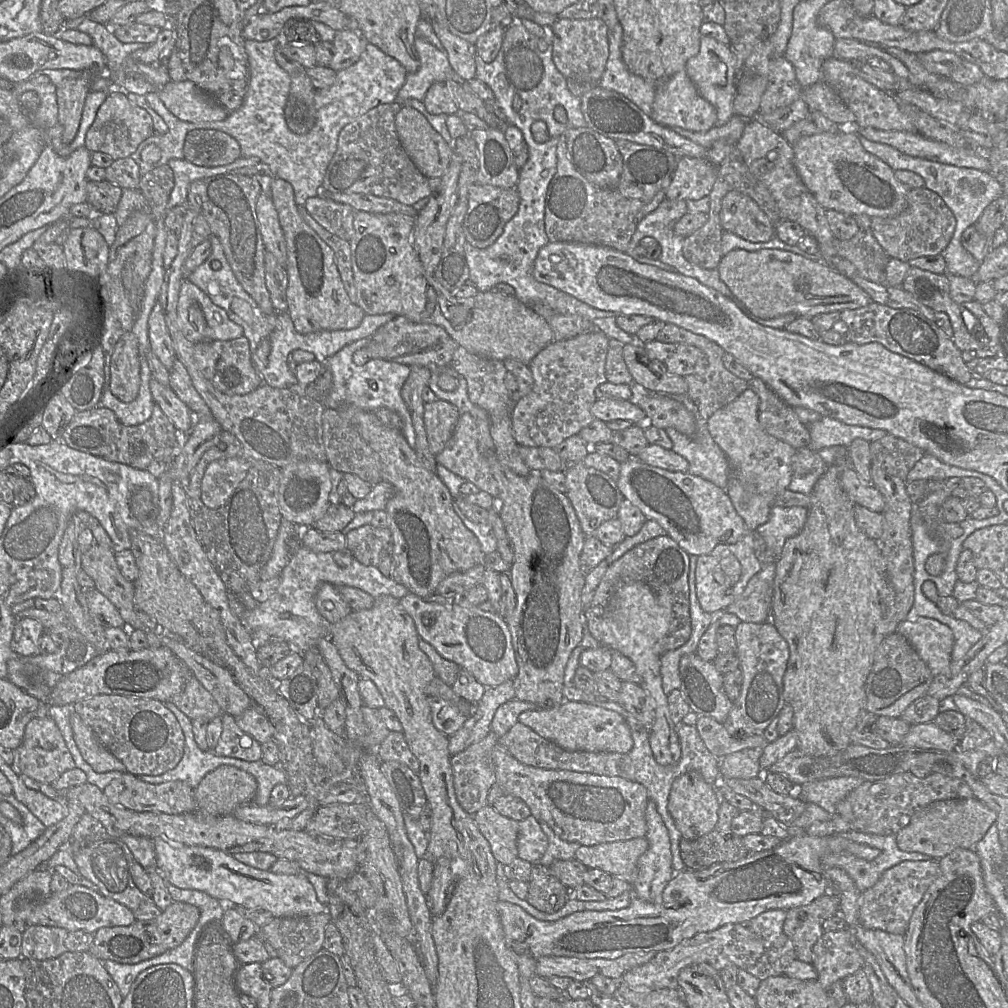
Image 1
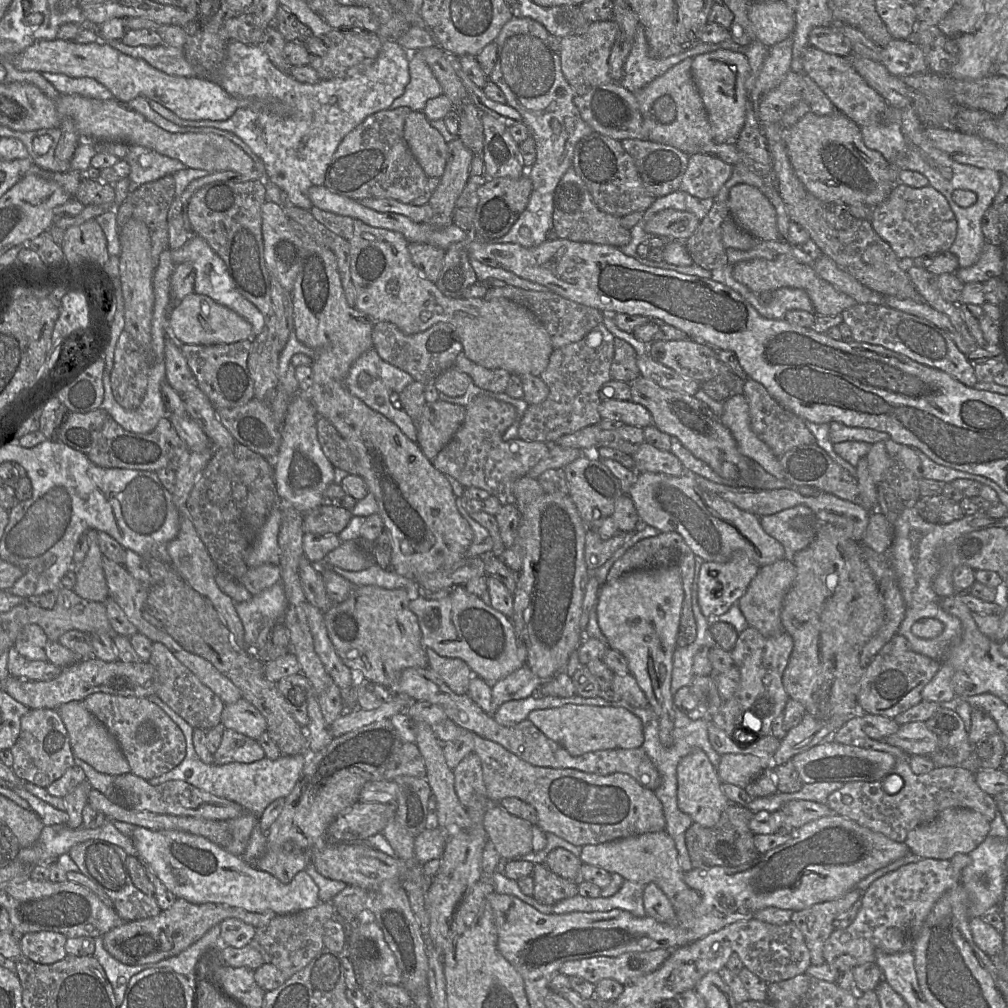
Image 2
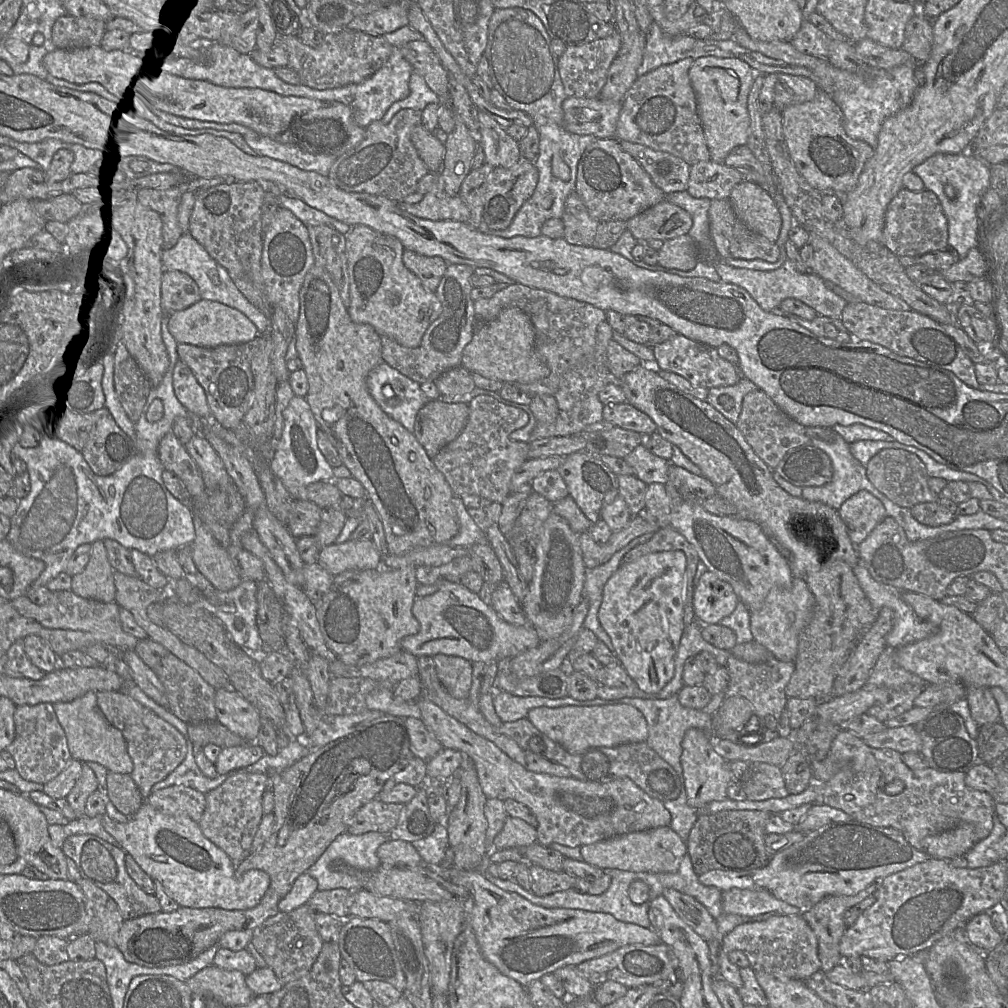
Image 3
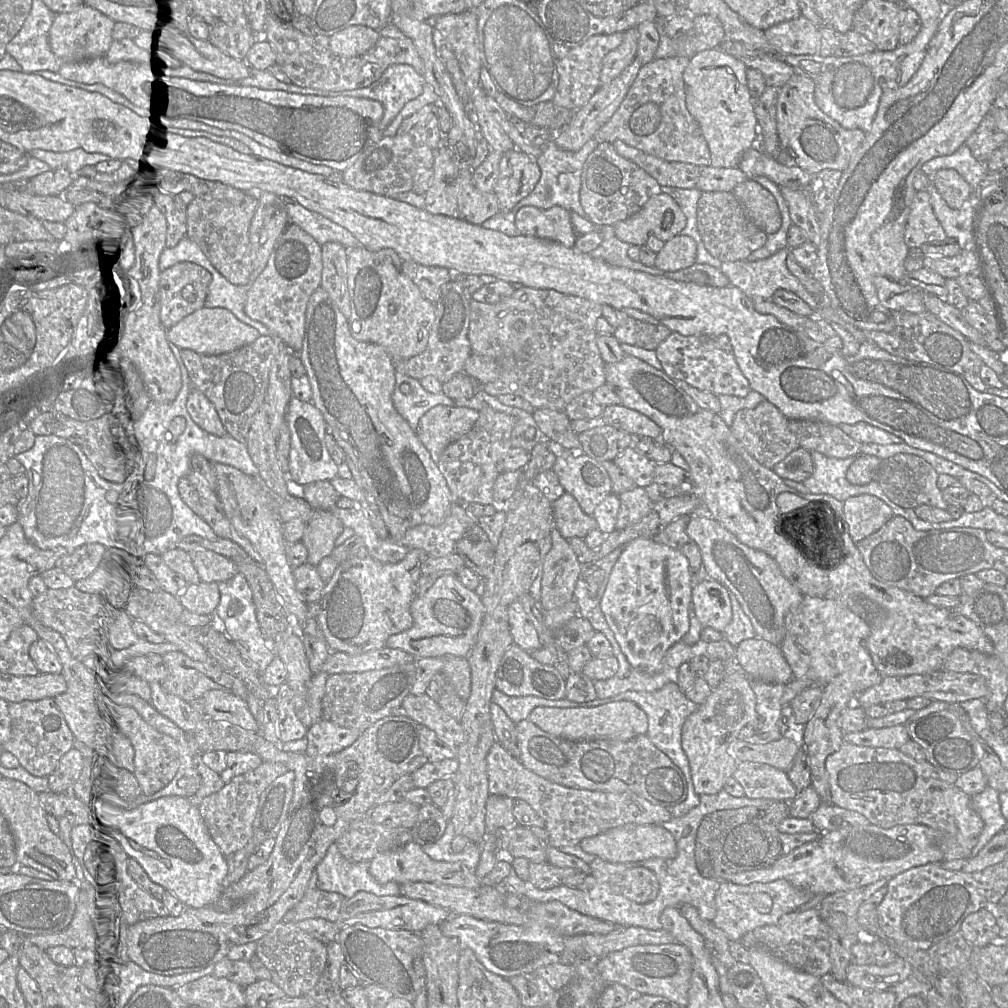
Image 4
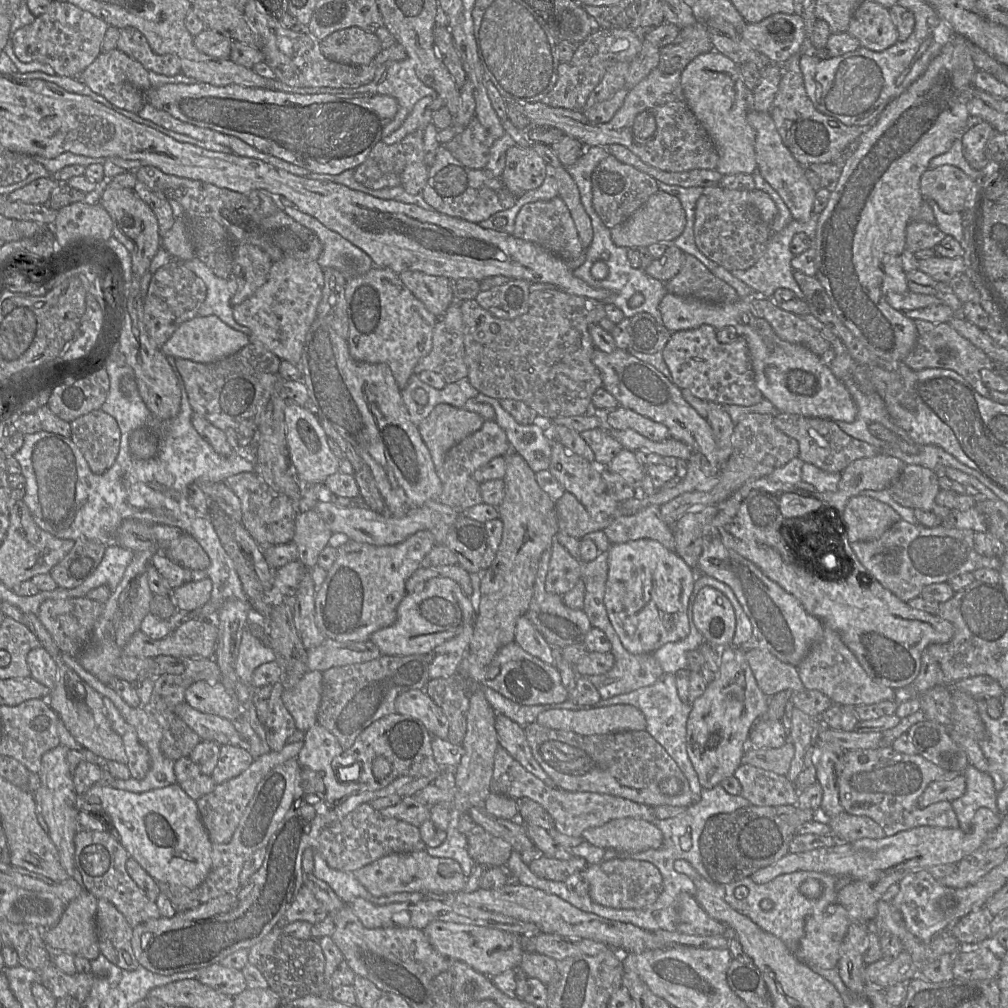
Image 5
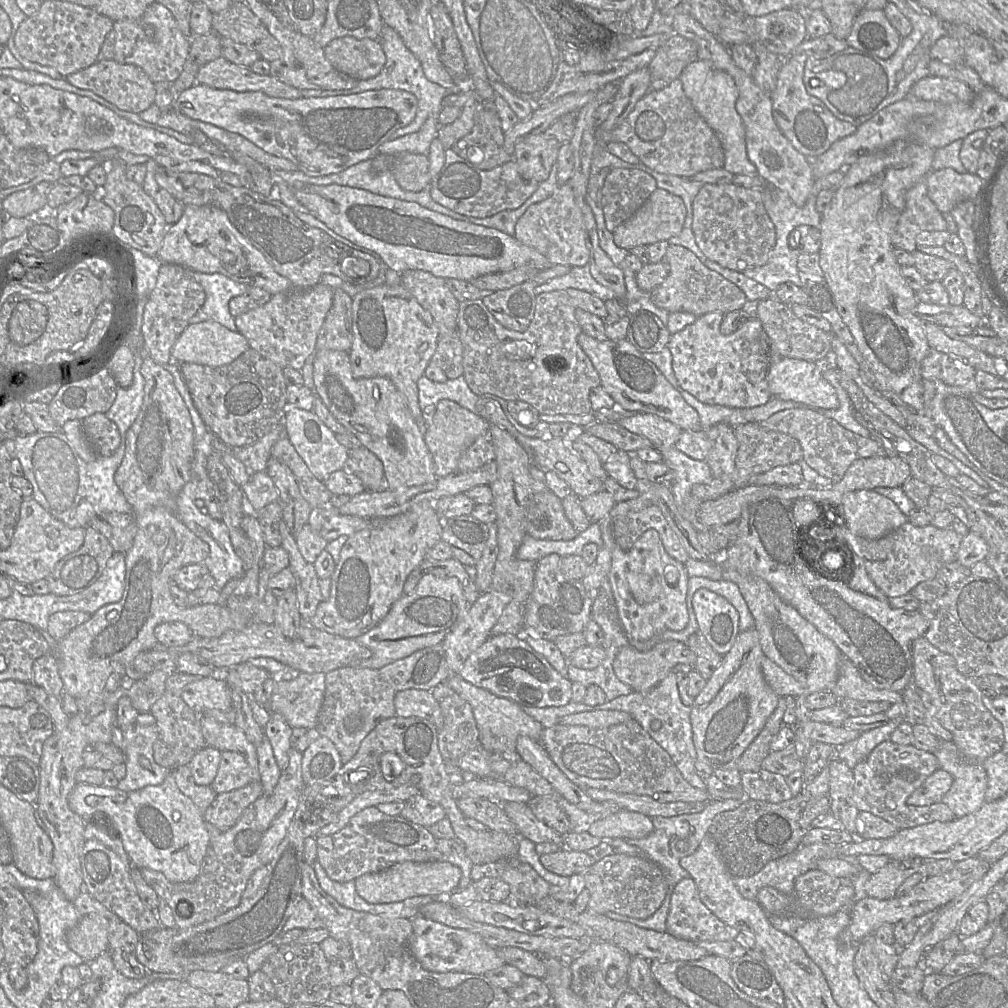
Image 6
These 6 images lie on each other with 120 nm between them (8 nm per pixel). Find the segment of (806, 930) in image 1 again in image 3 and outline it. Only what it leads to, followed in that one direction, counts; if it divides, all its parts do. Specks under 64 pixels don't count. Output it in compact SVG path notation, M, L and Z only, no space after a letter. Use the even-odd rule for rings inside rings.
M876 881L855 895L826 896L808 910L802 910L802 916L814 931L818 940L818 957L821 971L828 972L842 959L839 951L840 940L847 929L844 923L846 911L864 898L873 895L880 881Z

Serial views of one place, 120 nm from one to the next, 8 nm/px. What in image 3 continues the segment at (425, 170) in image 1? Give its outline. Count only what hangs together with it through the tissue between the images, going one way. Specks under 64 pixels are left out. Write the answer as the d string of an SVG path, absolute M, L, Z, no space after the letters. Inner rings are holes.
M422 124L412 129L411 141L429 172L439 173L444 162L445 145Z

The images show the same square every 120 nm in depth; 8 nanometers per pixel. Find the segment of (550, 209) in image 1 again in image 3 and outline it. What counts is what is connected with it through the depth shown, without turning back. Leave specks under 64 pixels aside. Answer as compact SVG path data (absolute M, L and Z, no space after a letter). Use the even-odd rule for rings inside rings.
M626 140L619 141L619 144L665 194L687 190L690 165L684 160L668 152L653 150ZM576 191L566 198L561 219L564 224L563 238L568 243L592 246L600 222L591 217Z

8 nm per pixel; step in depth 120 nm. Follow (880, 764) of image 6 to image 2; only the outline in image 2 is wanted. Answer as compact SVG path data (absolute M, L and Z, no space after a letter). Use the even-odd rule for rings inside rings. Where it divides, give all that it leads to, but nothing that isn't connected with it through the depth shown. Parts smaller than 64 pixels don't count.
M859 712L854 713L829 739L840 744L886 752L895 757L895 765L888 774L899 775L904 781L904 786L896 794L888 794L883 790L883 780L855 781L844 783L827 799L827 805L833 813L881 833L893 841L904 843L909 831L933 821L941 811L948 808L974 810L984 815L989 822L997 814L993 797L979 788L975 782L974 772L969 767L935 767L928 773L916 775L909 766L910 755L905 754L896 746L883 740L871 739L865 734L862 729L862 715Z

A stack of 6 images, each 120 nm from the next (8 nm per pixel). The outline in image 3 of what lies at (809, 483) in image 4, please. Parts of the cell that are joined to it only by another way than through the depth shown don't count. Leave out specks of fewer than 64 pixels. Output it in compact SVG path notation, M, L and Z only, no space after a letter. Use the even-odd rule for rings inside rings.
M836 432L830 441L811 439L811 444L824 451L831 459L833 467L832 480L823 486L802 487L801 498L812 502L822 502L836 510L852 495L861 490L866 490L881 501L882 496L888 500L883 493L876 489L866 476L866 467L861 464L851 453L850 443L847 443Z

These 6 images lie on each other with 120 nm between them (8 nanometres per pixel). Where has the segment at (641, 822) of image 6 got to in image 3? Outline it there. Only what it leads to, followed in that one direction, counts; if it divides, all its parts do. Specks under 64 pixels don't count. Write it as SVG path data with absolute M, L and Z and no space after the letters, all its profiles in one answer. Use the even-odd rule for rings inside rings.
M663 826L585 845L581 847L580 851L583 861L602 870L674 873L678 871L680 863L687 853L687 843L670 826Z

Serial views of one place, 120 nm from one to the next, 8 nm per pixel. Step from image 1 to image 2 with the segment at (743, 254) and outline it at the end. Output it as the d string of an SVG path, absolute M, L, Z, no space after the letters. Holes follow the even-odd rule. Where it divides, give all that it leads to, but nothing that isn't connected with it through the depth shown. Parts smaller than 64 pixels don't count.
M779 254L770 260L751 259L738 262L732 266L732 276L759 298L766 298L770 292L783 287L802 289L808 294L816 315L836 316L857 303L852 297L838 291L830 283L820 278L812 264L803 263L788 254Z

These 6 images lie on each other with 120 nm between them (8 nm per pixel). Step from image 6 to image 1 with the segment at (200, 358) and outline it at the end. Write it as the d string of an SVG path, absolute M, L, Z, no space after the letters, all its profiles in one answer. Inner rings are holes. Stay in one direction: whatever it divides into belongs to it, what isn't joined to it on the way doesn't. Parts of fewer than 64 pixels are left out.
M185 278L177 303L176 326L191 342L232 340L244 335L226 311L215 305L198 286Z

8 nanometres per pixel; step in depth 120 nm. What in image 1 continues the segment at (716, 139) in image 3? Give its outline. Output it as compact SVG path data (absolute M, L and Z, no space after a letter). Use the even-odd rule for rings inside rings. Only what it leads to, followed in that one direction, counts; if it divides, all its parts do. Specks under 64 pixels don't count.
M709 36L700 39L699 53L686 63L686 71L701 96L716 110L716 126L725 125L733 116L733 102L738 89L739 62L730 46Z

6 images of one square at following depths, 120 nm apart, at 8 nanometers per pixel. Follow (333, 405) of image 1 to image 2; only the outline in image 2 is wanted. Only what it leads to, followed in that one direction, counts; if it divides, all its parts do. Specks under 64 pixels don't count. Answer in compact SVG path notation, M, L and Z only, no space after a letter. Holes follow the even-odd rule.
M372 348L363 353L350 367L345 378L345 386L349 392L362 400L371 409L381 413L395 423L400 430L412 441L417 442L416 422L403 408L395 407L390 397L393 393L399 395L401 391L414 381L407 372L385 362L377 351Z

